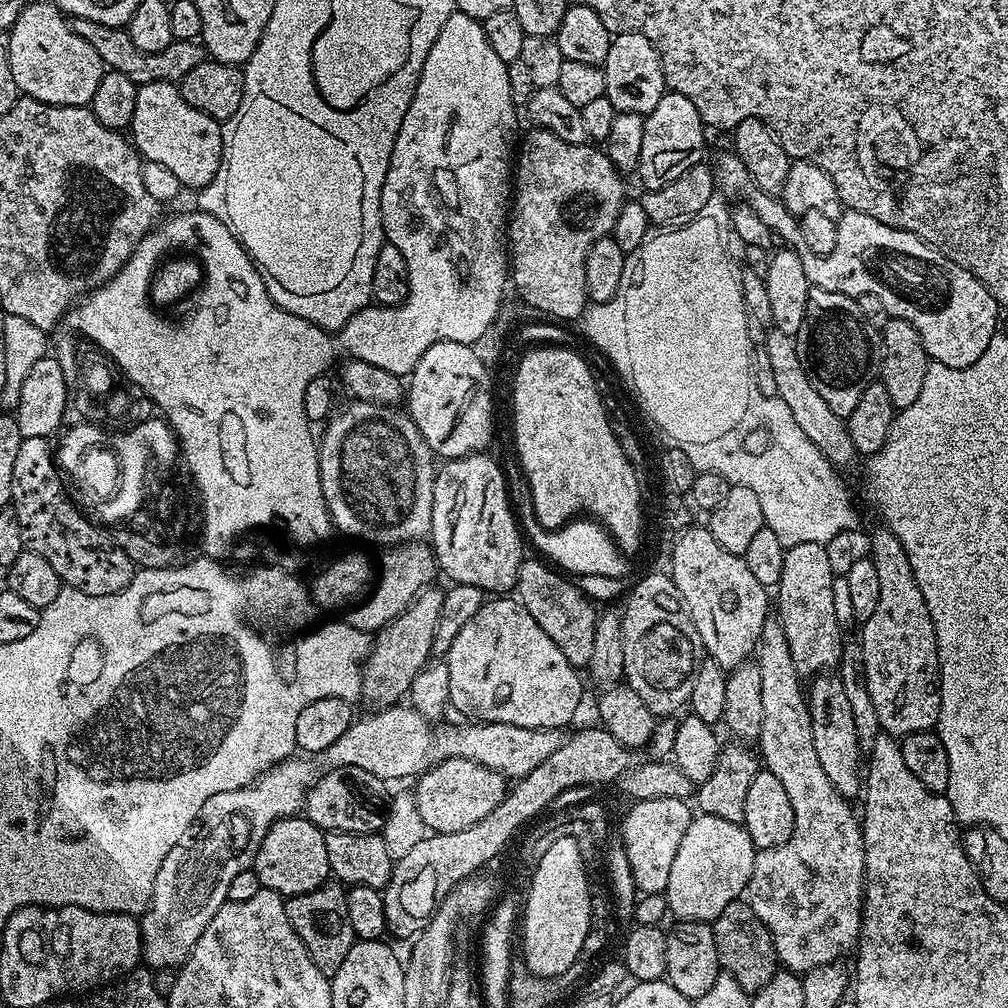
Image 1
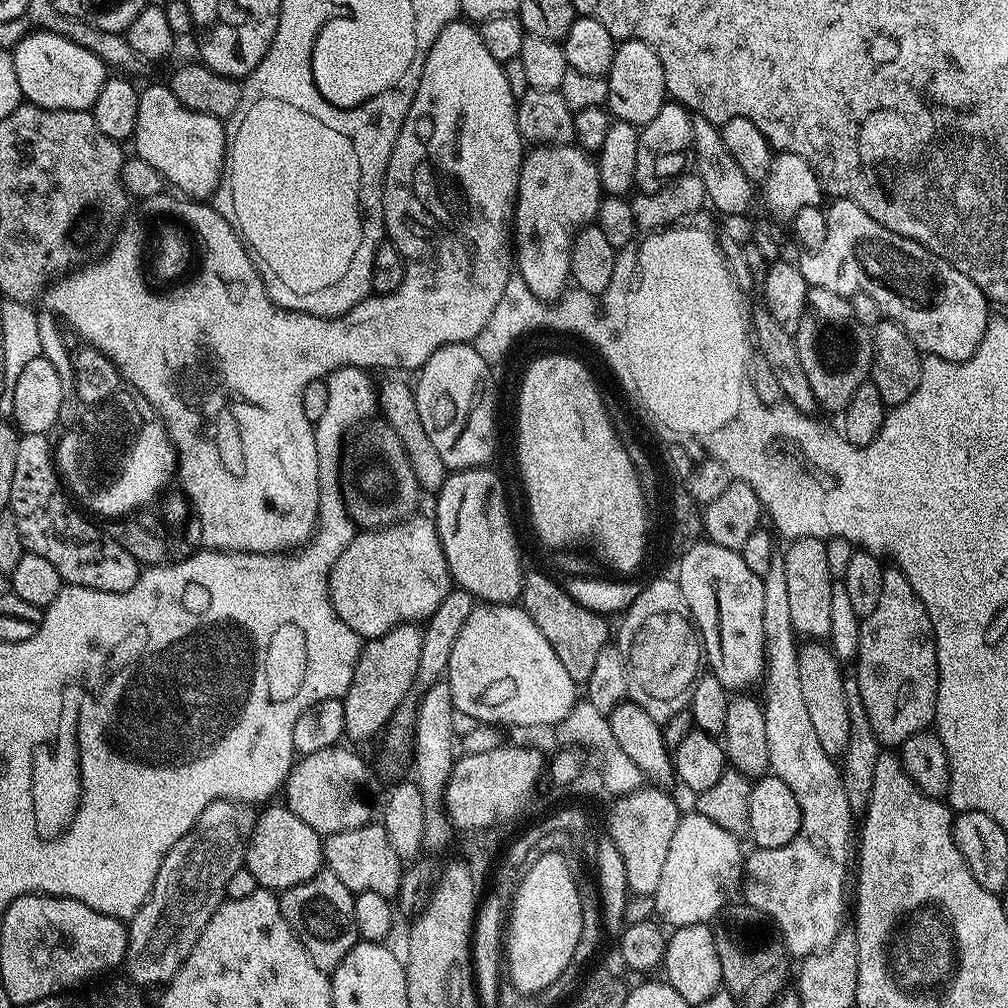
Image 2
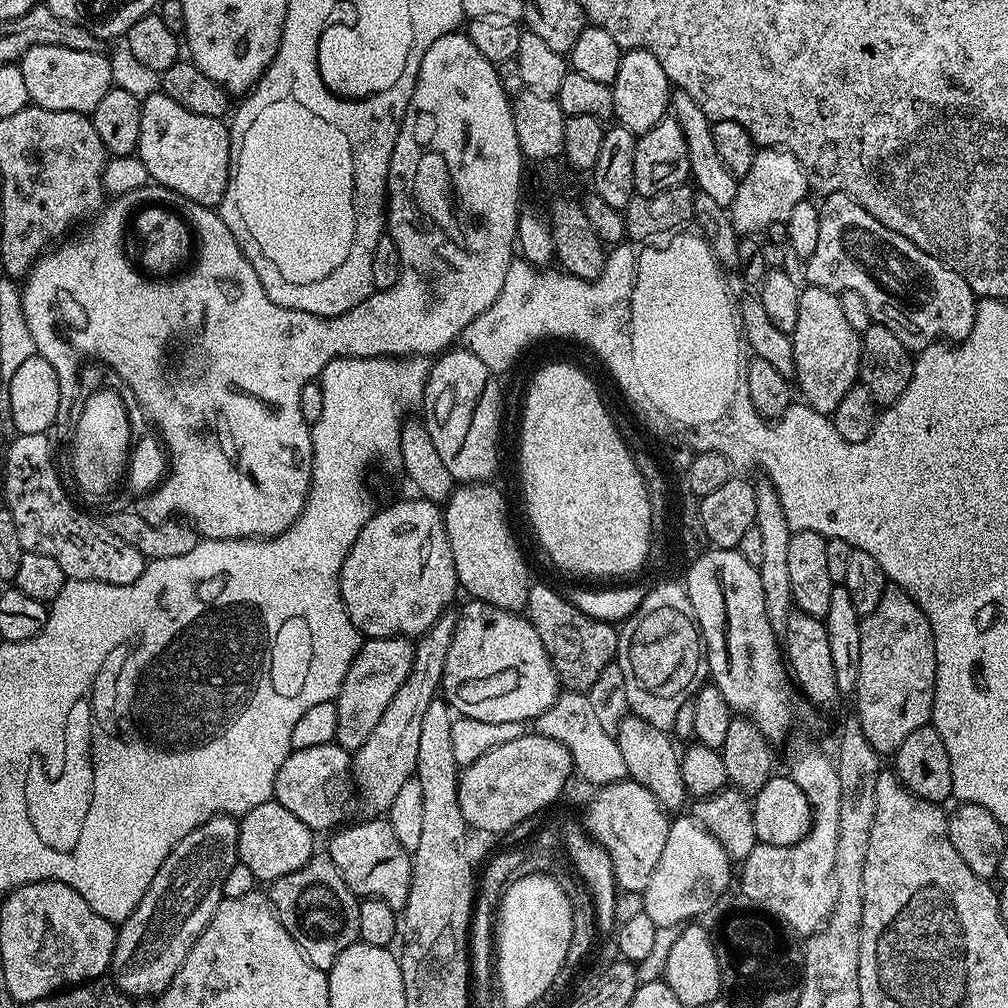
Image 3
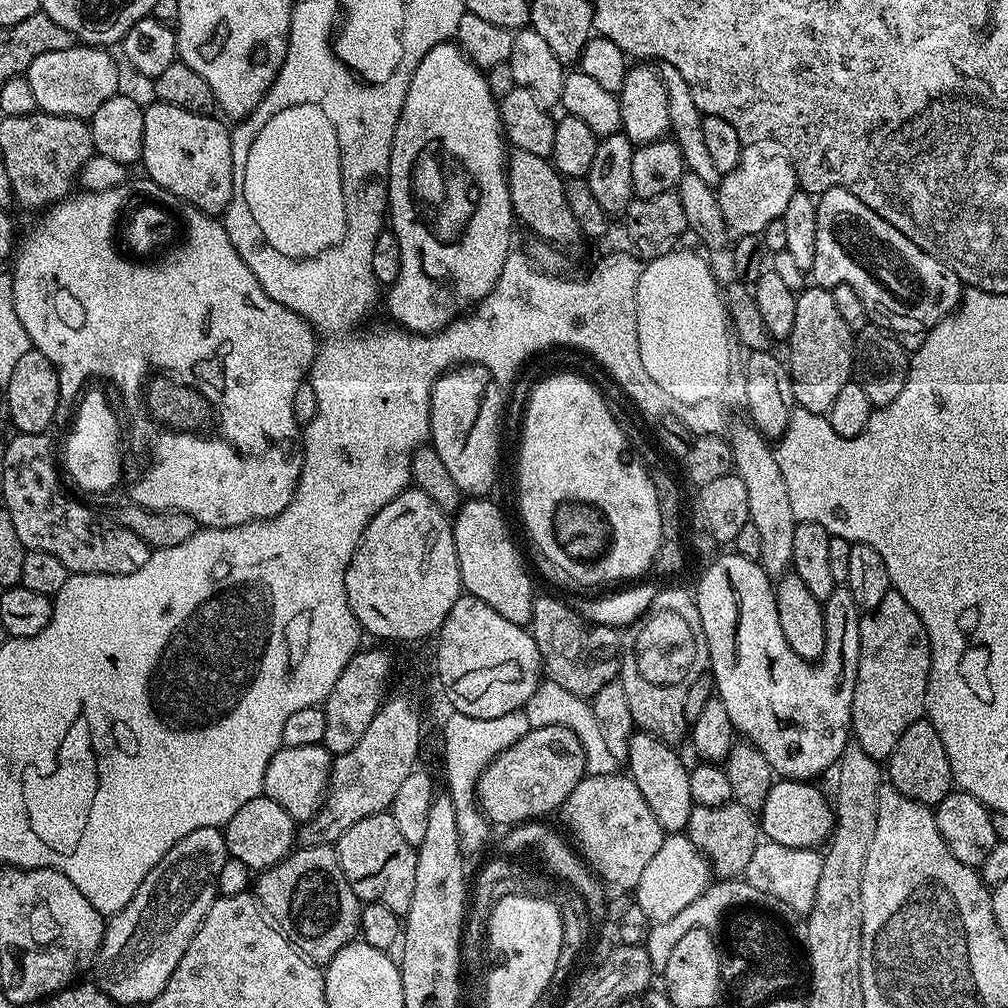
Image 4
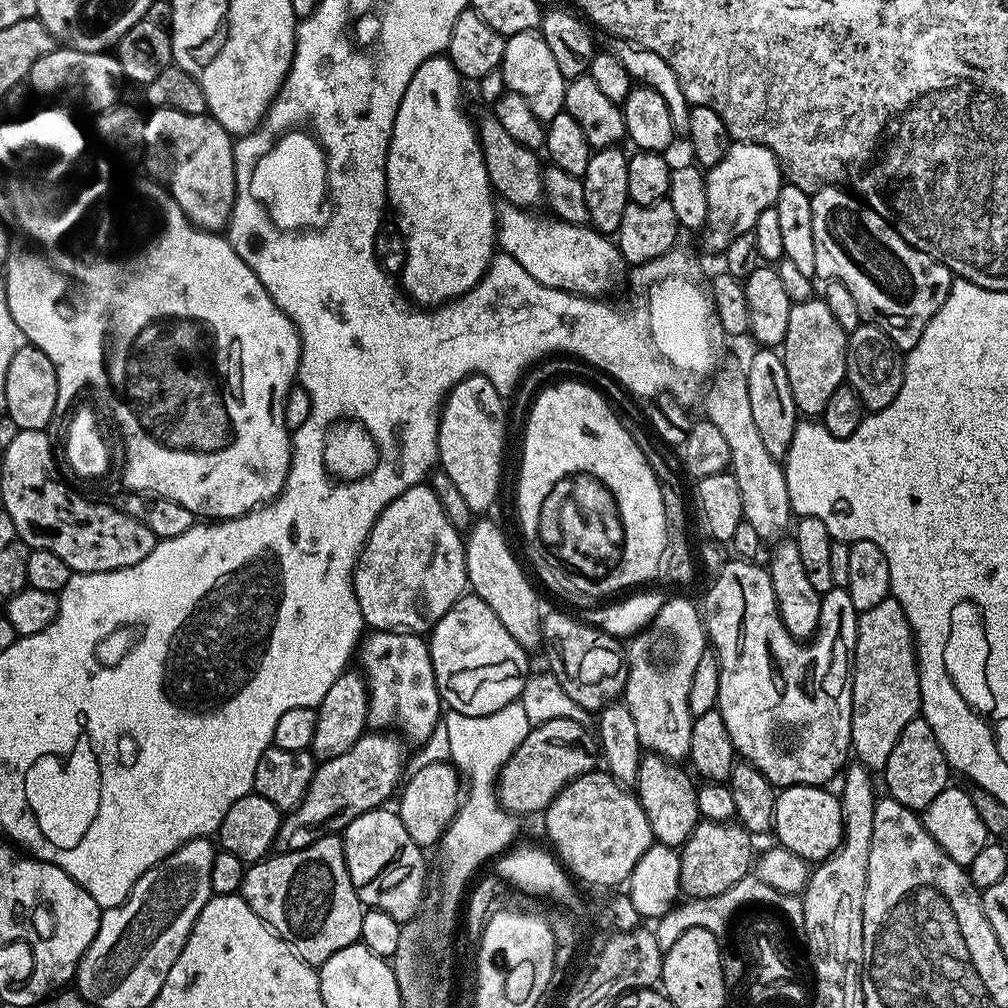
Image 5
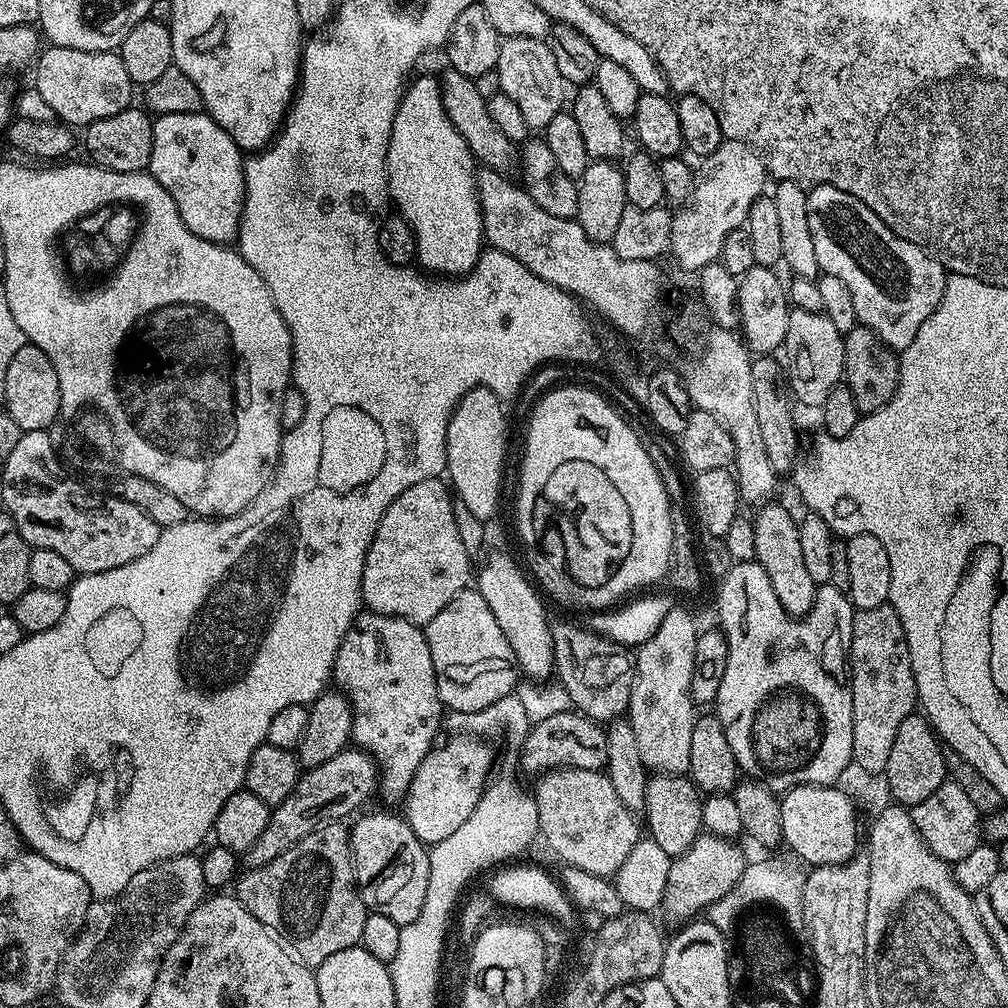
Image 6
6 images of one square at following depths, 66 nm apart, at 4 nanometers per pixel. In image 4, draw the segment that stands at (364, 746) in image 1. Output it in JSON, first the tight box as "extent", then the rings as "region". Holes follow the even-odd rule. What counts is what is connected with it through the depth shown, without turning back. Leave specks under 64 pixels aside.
{"extent":[94,828,228,1006],"region":[[[203,828],[186,834],[186,838],[178,841],[162,862],[142,878],[138,894],[105,923],[104,937],[94,961],[94,983],[117,1006],[147,1006],[164,992],[170,974],[174,974],[182,954],[186,954],[186,946],[190,946],[200,923],[216,901],[216,876],[222,874],[222,865],[228,857],[221,829]]]}

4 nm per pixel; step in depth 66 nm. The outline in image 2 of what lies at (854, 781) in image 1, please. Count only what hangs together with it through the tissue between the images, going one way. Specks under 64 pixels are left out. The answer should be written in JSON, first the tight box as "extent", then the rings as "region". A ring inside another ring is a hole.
{"extent":[798,642,850,758],"region":[[[808,642],[808,644],[801,647],[798,651],[798,679],[802,681],[802,698],[806,701],[806,710],[810,714],[810,722],[814,726],[814,731],[818,734],[818,742],[822,742],[822,750],[826,752],[828,756],[833,758],[843,757],[844,751],[846,750],[846,742],[850,742],[850,710],[846,706],[846,690],[844,689],[844,678],[846,675],[845,669],[842,670],[841,661],[838,659],[835,651],[827,643],[824,642]]]}

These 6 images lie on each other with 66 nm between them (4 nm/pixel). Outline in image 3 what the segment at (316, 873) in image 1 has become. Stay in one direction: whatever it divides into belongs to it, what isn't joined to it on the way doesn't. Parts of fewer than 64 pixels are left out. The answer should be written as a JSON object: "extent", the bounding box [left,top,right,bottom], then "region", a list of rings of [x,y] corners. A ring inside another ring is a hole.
{"extent":[236,798,314,882],"region":[[[275,798],[245,812],[239,817],[238,823],[240,829],[236,854],[239,863],[250,866],[257,881],[271,882],[286,874],[294,874],[294,870],[302,870],[302,866],[306,866],[314,854],[312,829],[306,826],[306,822],[298,822],[298,818],[294,818],[294,814],[290,814],[290,810],[286,810],[286,806],[282,806]]]}

